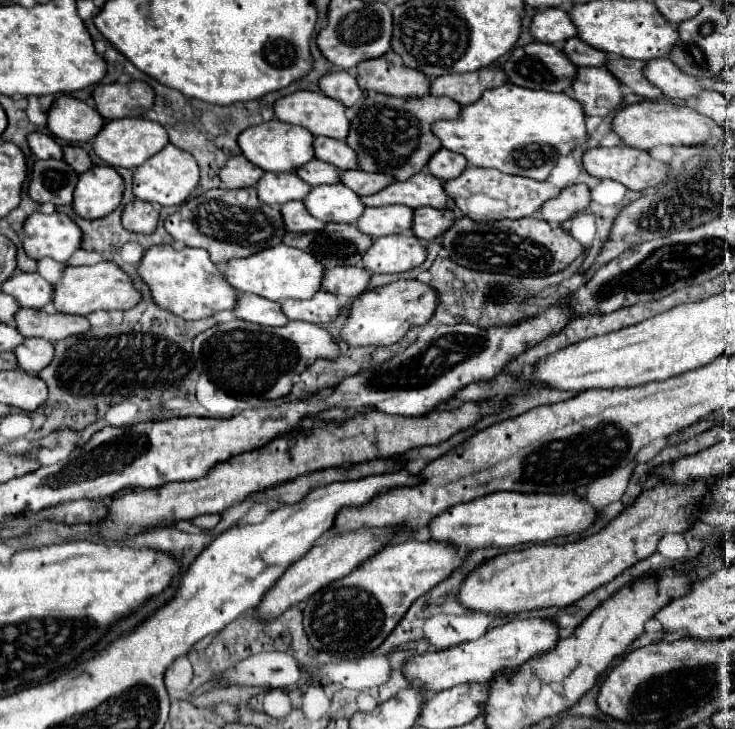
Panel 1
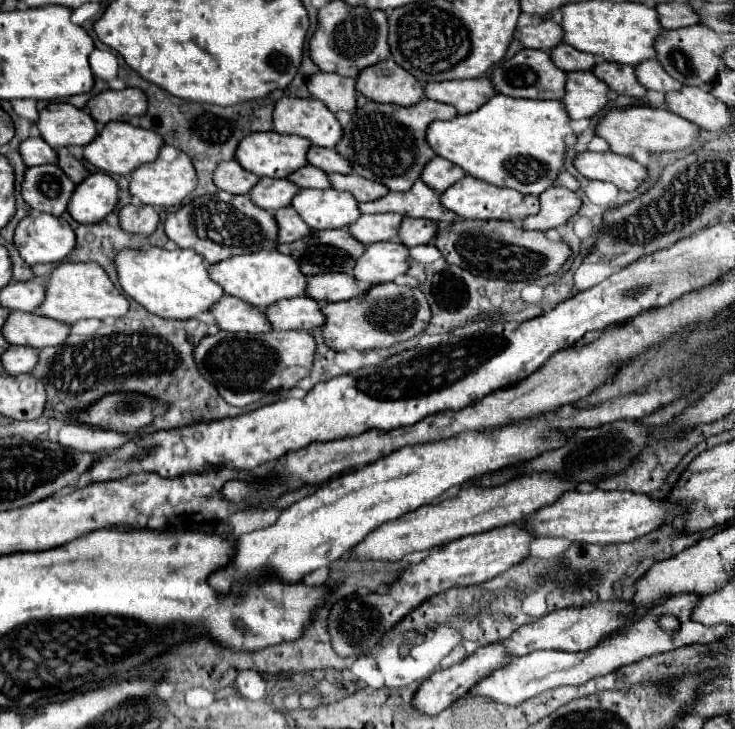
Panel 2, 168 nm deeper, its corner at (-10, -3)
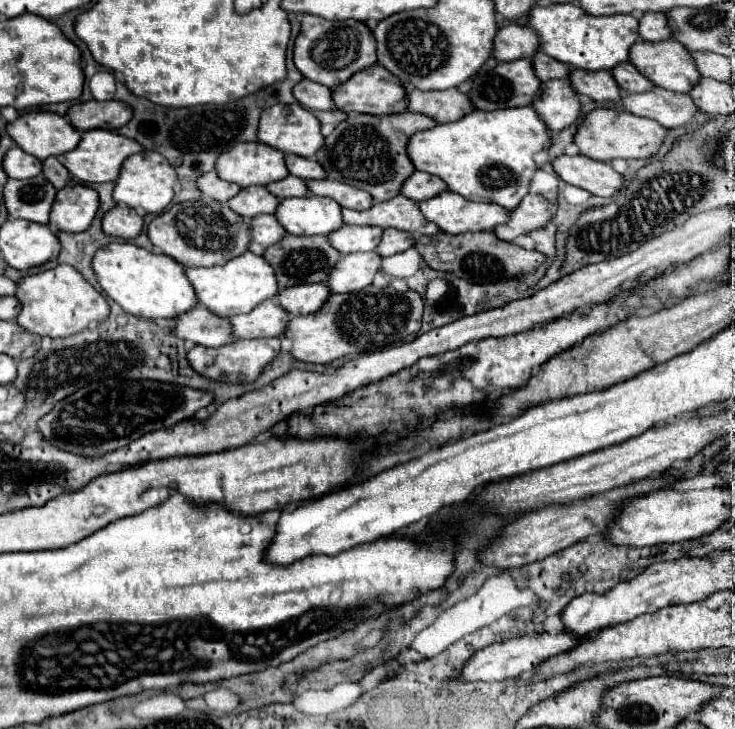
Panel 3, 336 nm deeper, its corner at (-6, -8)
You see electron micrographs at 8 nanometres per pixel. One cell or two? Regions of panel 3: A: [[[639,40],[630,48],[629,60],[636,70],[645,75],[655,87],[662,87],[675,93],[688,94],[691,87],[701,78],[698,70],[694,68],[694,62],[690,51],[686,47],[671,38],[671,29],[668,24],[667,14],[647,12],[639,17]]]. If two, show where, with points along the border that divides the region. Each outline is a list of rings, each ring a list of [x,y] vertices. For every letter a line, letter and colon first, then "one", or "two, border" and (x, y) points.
A: two, border (670, 38), (657, 42), (640, 39)

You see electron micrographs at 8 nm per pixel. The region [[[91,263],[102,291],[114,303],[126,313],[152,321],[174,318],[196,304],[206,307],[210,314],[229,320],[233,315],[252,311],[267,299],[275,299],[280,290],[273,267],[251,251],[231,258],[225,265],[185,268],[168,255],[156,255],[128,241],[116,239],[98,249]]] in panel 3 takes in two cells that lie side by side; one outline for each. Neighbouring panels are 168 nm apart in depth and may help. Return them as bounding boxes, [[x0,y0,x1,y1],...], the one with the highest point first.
[[92,239,198,319],[184,251,280,320]]

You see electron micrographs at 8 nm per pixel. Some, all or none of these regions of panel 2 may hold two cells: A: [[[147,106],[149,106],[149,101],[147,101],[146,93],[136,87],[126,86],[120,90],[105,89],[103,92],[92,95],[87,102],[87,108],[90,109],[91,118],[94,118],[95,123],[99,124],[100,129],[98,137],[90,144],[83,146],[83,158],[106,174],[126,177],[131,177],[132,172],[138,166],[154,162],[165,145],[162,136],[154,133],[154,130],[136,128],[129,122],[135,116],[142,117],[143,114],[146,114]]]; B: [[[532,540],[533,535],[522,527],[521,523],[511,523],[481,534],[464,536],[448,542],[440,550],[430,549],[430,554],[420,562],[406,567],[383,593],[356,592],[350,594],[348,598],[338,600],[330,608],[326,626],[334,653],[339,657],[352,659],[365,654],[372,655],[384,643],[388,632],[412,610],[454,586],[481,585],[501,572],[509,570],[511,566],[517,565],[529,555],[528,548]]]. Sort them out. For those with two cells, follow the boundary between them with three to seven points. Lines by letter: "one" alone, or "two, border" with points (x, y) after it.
A: two, border (128, 122), (115, 120), (105, 122), (100, 126)
B: one

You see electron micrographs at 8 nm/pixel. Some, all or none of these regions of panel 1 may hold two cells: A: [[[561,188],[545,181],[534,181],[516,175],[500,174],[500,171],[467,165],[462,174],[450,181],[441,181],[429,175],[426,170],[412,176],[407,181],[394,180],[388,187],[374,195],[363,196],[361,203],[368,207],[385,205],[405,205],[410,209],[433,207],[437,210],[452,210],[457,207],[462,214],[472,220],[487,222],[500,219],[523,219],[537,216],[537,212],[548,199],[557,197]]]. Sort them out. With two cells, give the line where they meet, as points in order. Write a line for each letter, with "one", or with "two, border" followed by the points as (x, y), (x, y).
A: two, border (443, 182), (444, 193), (456, 206)

